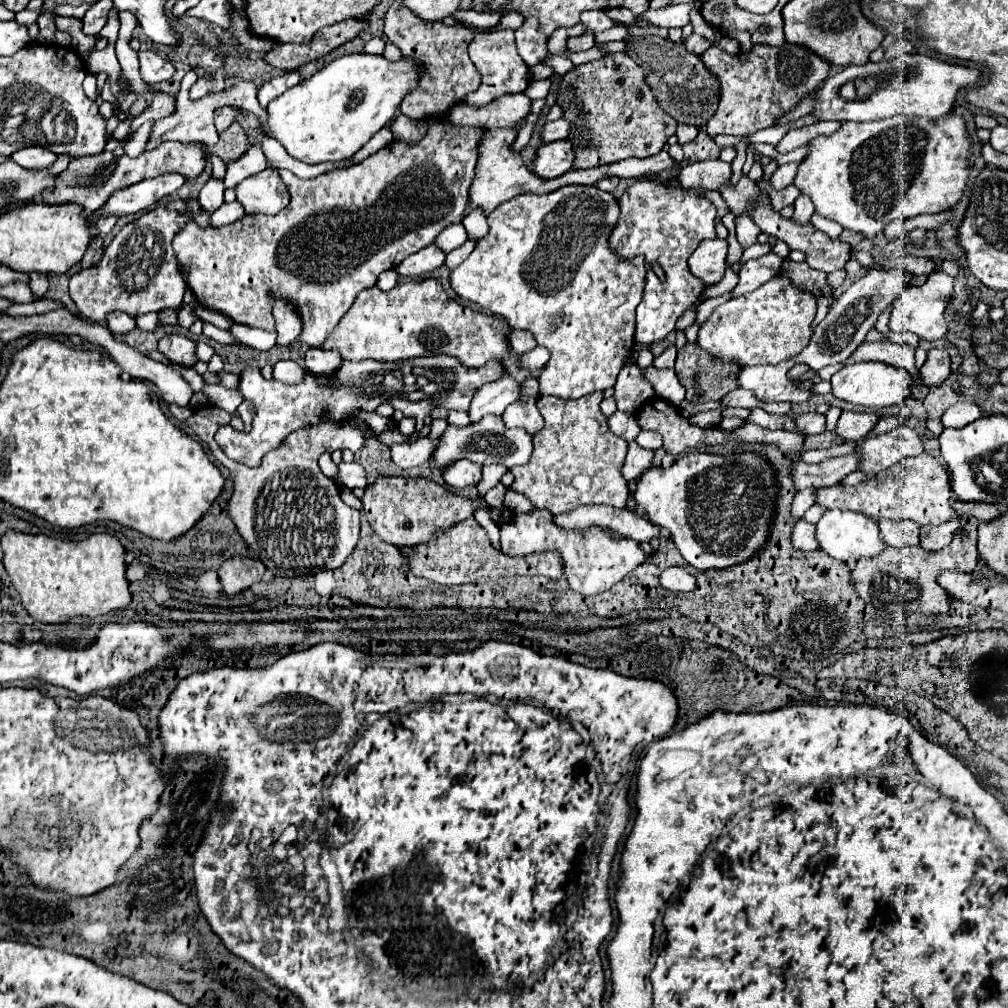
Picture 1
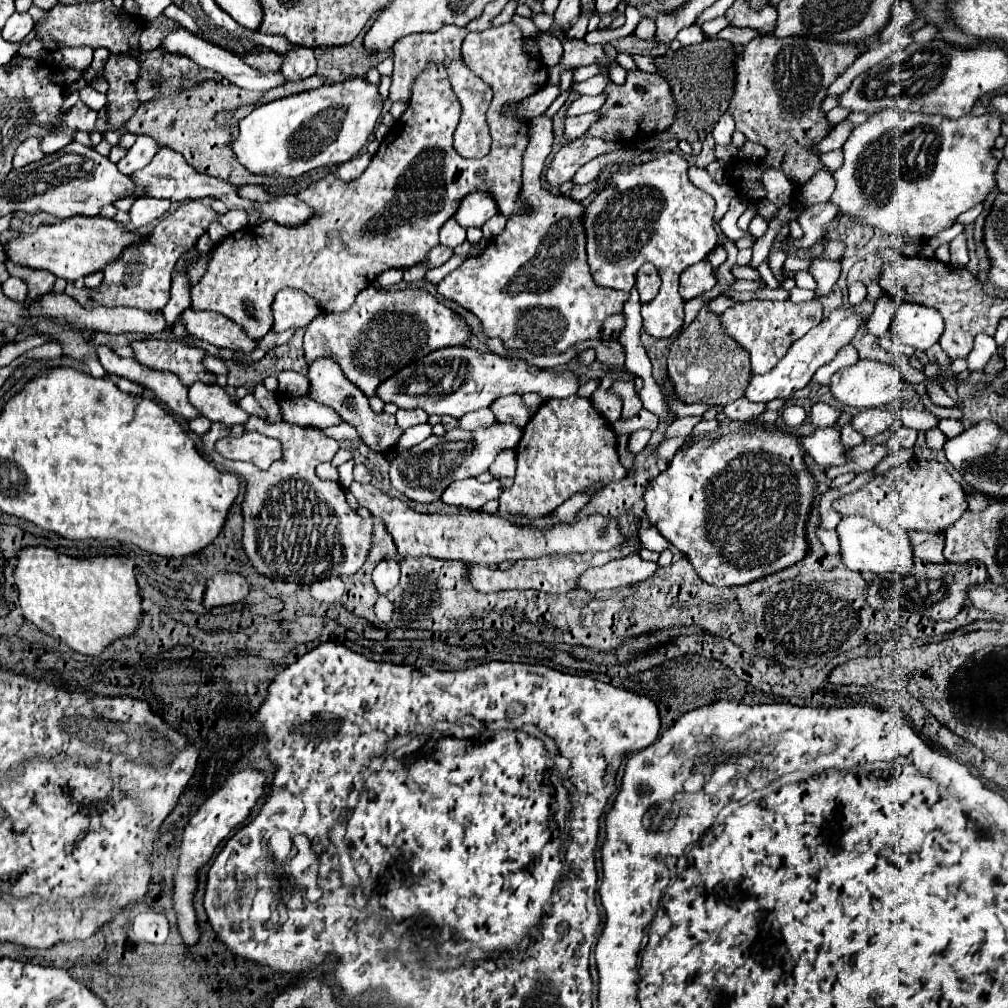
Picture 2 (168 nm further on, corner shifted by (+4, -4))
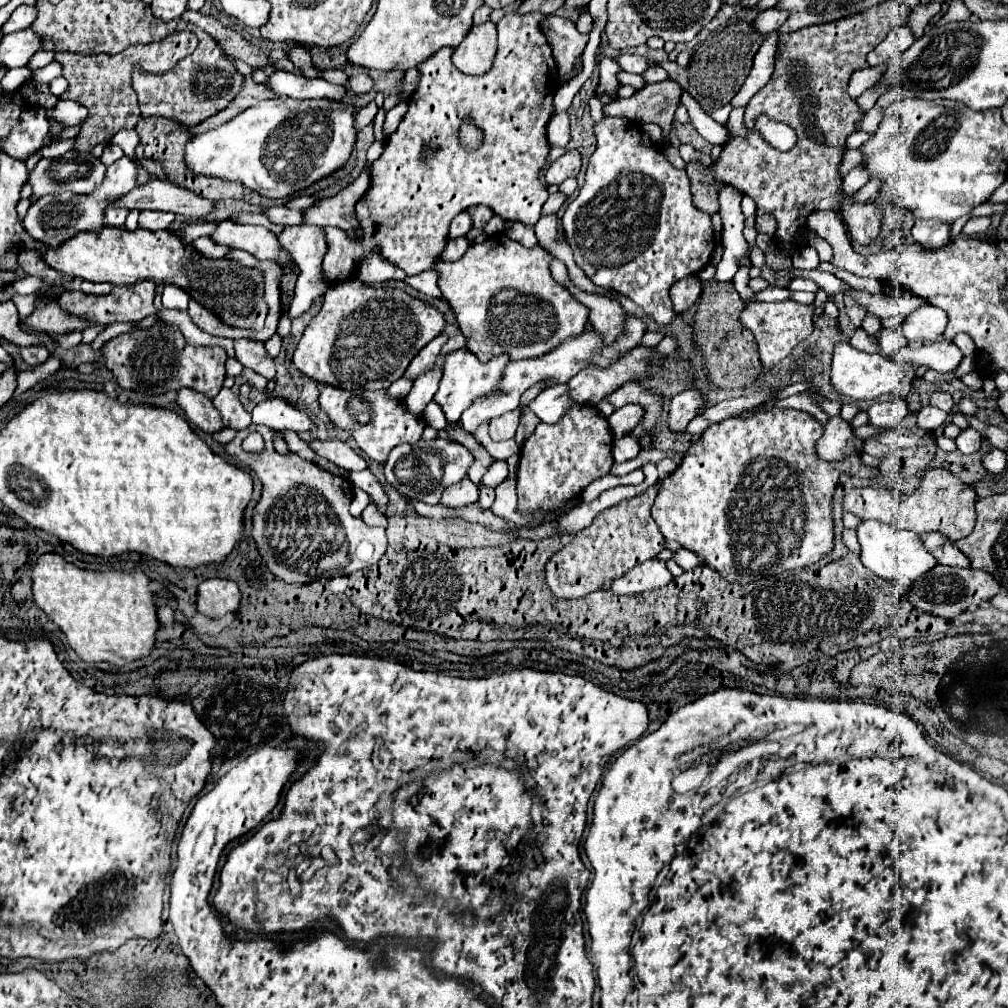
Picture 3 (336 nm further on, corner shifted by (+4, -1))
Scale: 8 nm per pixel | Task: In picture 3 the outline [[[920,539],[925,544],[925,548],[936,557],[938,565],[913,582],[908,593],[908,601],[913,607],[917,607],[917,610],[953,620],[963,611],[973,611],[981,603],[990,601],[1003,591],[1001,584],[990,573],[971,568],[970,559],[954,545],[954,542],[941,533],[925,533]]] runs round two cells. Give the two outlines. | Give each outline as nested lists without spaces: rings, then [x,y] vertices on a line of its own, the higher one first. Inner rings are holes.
[[[930,532],[920,536],[925,548],[936,557],[938,564],[950,567],[968,568],[970,559],[941,533]]]
[[[938,564],[923,577],[917,578],[908,593],[908,601],[925,613],[930,613],[944,619],[954,619],[963,611],[973,611],[981,603],[990,601],[995,595],[1002,592],[997,580],[987,571],[968,568],[950,567]]]

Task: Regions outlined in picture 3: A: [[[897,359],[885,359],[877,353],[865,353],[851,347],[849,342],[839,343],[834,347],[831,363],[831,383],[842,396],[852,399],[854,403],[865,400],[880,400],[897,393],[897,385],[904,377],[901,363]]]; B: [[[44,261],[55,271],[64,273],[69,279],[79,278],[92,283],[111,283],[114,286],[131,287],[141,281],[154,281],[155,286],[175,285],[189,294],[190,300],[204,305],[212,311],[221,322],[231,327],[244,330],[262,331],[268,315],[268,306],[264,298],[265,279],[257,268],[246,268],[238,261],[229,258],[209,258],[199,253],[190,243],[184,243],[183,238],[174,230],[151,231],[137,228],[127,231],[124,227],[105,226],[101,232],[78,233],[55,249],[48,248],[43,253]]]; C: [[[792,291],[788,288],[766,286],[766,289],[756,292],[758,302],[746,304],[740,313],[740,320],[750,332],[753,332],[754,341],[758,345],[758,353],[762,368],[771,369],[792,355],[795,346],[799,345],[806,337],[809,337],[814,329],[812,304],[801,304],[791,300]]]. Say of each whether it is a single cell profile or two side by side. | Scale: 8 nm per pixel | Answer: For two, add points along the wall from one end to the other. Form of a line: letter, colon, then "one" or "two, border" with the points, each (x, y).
A: one
B: one
C: two, border (790, 300), (774, 301), (758, 302)

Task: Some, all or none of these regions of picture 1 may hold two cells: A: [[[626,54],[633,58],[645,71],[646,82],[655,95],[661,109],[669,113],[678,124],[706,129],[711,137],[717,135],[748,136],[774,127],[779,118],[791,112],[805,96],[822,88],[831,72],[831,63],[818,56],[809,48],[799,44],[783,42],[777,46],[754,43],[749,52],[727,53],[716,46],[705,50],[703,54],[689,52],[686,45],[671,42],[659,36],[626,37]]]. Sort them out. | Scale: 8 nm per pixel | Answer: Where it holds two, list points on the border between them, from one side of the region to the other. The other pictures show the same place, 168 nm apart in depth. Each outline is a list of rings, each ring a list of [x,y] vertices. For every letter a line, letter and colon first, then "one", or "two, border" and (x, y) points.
A: two, border (701, 55), (700, 58), (704, 65), (719, 81), (718, 103), (705, 127)

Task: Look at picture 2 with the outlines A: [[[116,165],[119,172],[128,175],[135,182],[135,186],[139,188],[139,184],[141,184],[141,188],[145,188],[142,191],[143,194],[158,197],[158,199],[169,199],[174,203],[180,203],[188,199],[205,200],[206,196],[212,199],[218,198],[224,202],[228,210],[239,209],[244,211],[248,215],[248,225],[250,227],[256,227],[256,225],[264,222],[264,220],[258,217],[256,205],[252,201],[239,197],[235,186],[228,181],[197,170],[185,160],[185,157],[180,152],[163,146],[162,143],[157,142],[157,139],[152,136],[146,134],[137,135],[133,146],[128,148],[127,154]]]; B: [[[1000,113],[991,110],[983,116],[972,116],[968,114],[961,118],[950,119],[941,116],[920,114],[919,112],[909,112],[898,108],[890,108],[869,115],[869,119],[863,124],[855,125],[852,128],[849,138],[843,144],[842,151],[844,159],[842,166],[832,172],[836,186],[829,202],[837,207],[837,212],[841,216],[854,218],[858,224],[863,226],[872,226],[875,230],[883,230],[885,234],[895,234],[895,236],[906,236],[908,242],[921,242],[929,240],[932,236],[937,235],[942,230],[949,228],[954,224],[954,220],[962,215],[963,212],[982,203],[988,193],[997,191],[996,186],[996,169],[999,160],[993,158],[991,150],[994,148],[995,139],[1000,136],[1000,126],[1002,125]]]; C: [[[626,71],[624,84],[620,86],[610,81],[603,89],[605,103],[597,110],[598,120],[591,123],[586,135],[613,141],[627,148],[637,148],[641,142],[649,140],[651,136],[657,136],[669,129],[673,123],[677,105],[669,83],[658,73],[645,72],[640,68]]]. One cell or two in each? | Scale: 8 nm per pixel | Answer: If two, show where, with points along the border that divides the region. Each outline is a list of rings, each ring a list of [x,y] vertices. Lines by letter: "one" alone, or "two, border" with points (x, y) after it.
A: two, border (162, 145), (143, 167), (128, 175)
B: one
C: one

